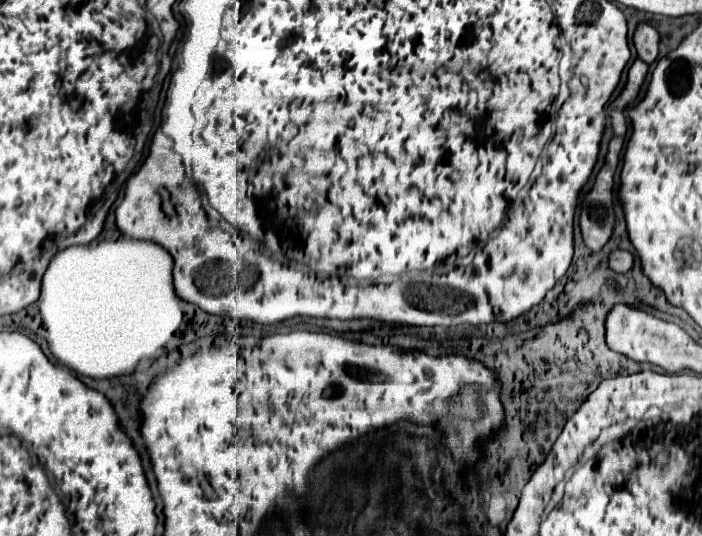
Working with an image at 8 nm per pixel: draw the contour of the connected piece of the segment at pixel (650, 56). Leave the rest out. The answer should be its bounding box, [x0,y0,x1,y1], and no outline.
[634,23,660,65]

